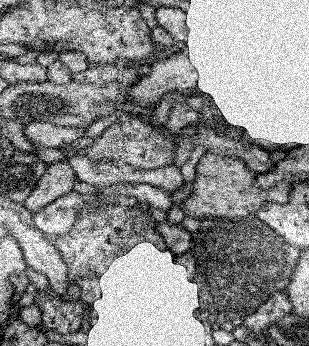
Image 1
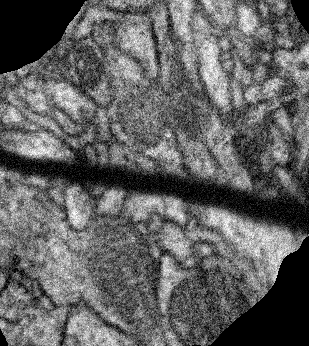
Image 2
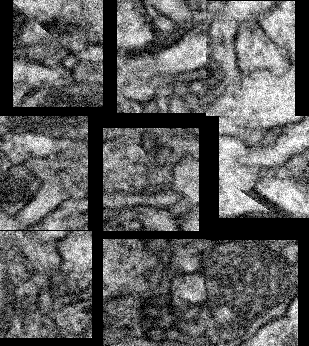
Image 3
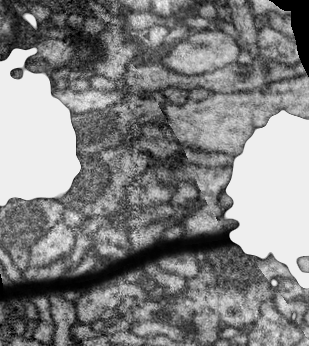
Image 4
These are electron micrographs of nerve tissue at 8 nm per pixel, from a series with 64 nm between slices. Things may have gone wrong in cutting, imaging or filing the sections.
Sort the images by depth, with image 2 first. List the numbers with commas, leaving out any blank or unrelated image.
2, 4, 3, 1

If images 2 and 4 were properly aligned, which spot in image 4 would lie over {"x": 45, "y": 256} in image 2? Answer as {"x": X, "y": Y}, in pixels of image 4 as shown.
{"x": 213, "y": 312}

